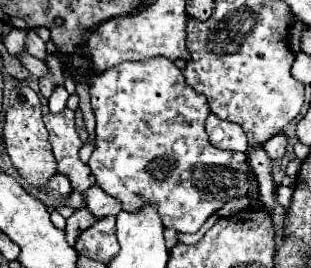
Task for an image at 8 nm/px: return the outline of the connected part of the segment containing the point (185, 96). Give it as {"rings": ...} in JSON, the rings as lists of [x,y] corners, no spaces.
{"rings":[[[155,57],[121,63],[89,79],[91,105],[97,119],[95,151],[89,167],[97,185],[123,203],[125,211],[137,211],[143,203],[159,207],[163,225],[181,233],[197,233],[199,227],[219,211],[227,201],[243,197],[249,191],[249,165],[245,153],[221,151],[207,141],[205,119],[209,115],[207,97],[187,85],[183,73],[173,61]]]}

